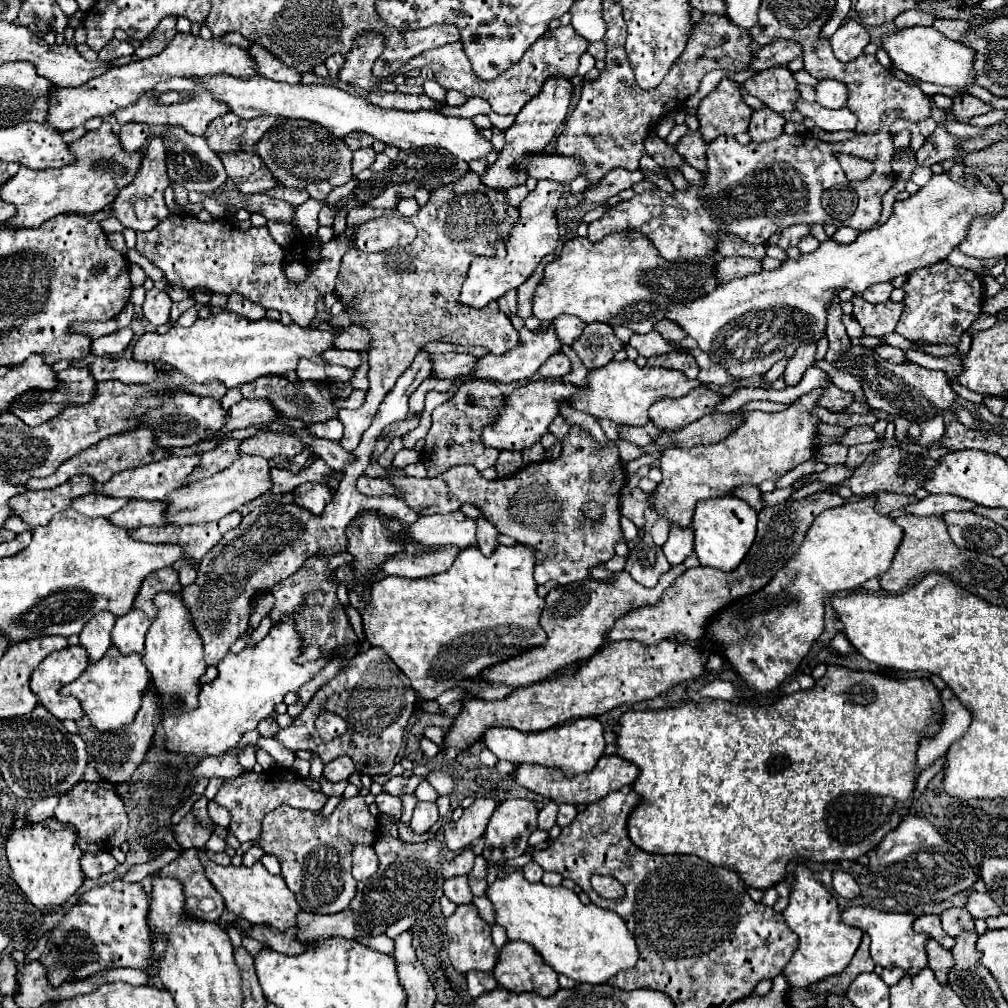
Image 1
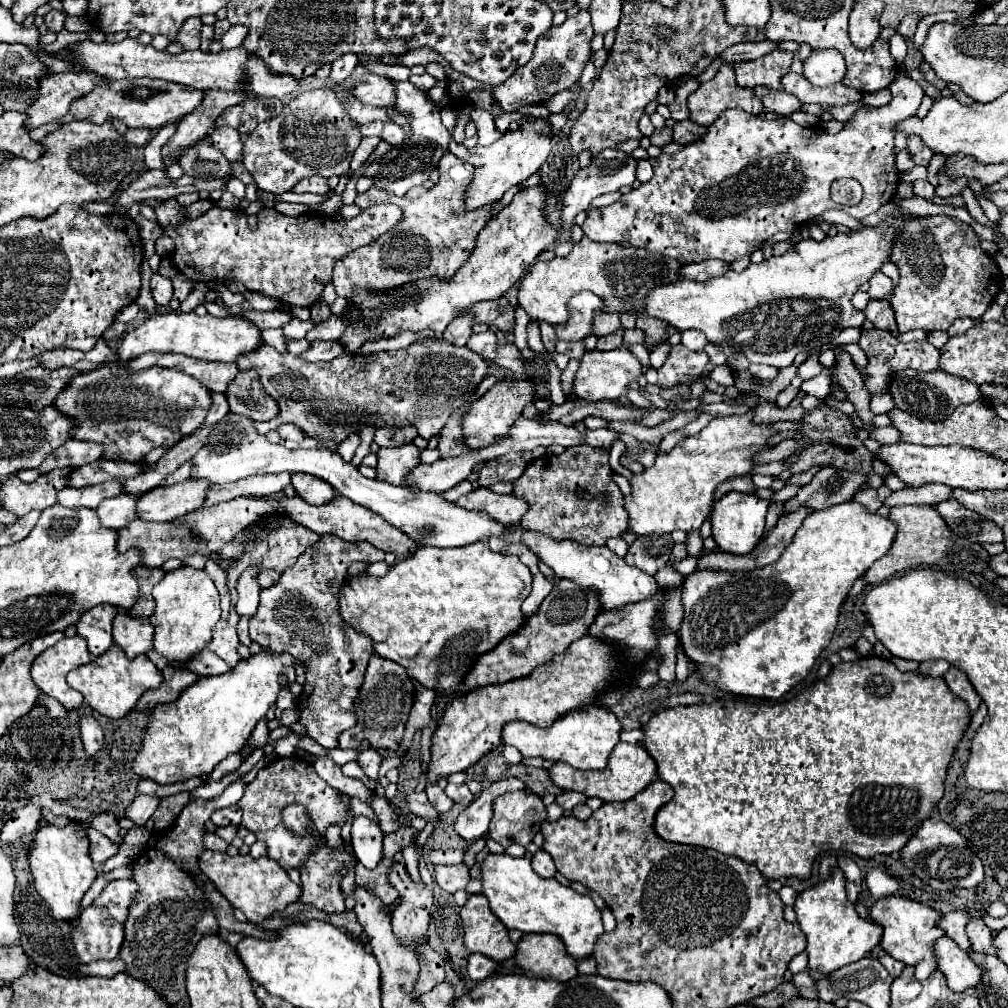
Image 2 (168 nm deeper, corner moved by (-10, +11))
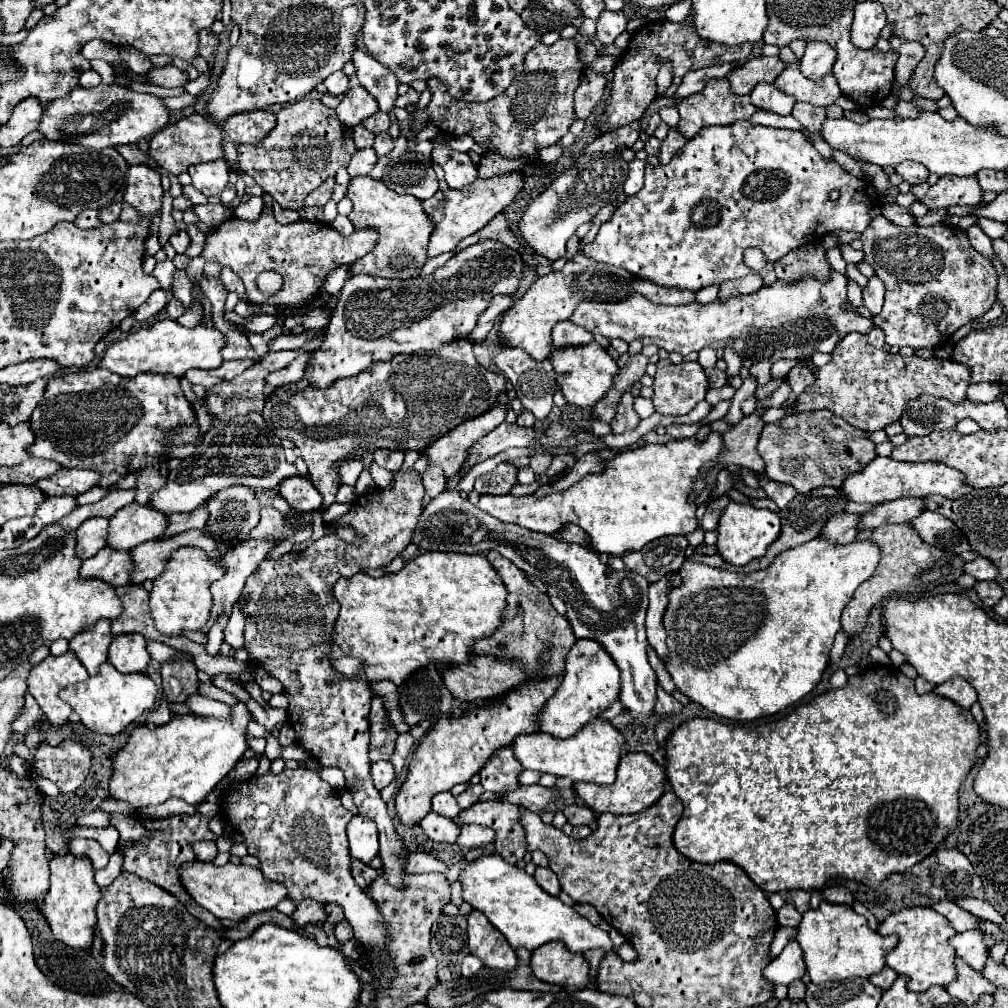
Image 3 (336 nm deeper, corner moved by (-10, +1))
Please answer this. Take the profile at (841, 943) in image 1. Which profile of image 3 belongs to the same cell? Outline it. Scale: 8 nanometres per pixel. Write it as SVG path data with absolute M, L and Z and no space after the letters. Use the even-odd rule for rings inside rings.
M821 903L817 909L805 911L795 937L803 949L803 959L811 975L811 981L817 985L853 977L869 979L871 975L885 969L885 955L893 951L899 943L895 935L881 937L877 931L869 929L867 919L863 915L857 915L851 907L829 903Z

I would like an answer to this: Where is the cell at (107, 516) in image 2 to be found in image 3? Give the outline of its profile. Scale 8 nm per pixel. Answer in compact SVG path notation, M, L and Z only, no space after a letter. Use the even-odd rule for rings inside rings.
M87 519L77 531L75 531L75 555L85 561L93 557L97 551L105 547L107 537L107 519Z

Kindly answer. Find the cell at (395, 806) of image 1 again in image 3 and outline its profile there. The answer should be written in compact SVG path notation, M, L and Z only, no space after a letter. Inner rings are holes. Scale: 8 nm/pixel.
M431 811L419 825L421 825L423 833L431 841L437 841L437 843L455 843L457 837L459 837L459 831L461 831L459 825L455 825L453 819L441 817L435 811Z

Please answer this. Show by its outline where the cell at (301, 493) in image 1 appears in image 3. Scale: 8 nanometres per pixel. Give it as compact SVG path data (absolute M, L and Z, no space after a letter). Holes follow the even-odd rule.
M289 477L279 485L279 495L299 513L309 513L321 507L321 495L307 477Z

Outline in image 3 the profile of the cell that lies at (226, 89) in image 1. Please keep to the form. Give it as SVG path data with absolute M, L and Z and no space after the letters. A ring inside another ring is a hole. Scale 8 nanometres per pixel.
M161 67L161 69L151 69L147 75L149 83L163 85L163 87L183 87L185 81L189 79L187 73L183 73L177 67Z

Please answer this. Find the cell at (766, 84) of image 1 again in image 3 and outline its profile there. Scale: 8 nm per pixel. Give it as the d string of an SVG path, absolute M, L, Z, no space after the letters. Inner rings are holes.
M755 57L749 59L747 63L735 67L735 71L731 71L727 75L727 81L731 83L731 91L735 95L749 95L751 89L759 83L759 81L767 81L773 83L777 79L777 75L783 71L785 63L779 57Z

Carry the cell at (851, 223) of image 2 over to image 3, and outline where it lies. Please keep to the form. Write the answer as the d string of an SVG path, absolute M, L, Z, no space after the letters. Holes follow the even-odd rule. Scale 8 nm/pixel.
M883 215L871 219L865 233L861 233L865 261L875 269L875 275L885 283L885 305L875 317L875 325L883 329L885 343L889 347L913 347L913 349L937 349L949 341L949 337L971 319L985 315L995 303L997 295L997 271L993 261L977 253L965 231L931 225L931 227L899 227L887 221Z

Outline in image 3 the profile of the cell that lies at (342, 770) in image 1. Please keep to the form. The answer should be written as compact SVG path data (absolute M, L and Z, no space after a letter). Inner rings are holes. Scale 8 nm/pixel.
M377 761L377 763L371 765L371 777L373 777L375 787L383 789L393 781L395 769L393 769L393 765L389 761Z

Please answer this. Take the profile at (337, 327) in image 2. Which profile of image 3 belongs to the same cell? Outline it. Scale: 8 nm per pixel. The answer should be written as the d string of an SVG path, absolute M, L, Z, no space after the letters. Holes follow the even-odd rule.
M303 331L299 335L279 335L275 339L269 341L269 351L283 351L283 349L295 349L295 347L301 347L303 343L307 343L313 335L319 335L319 331Z

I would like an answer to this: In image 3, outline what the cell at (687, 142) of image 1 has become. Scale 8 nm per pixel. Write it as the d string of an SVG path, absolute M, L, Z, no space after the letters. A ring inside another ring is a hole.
M673 127L673 129L669 129L669 135L661 141L661 149L659 149L659 163L661 165L667 165L669 161L671 161L671 157L683 147L687 143L687 139Z

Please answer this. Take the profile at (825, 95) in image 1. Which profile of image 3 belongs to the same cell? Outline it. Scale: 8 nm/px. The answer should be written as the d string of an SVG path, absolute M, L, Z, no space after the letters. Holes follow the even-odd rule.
M807 41L805 55L801 57L801 71L809 79L821 79L823 75L831 73L833 63L837 59L837 53L831 45L821 41Z

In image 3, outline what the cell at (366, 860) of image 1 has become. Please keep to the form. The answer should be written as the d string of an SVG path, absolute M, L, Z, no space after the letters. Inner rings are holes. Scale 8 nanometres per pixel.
M355 815L347 825L347 839L349 839L349 851L351 857L367 863L379 853L379 841L377 841L377 827L367 819L365 815Z

